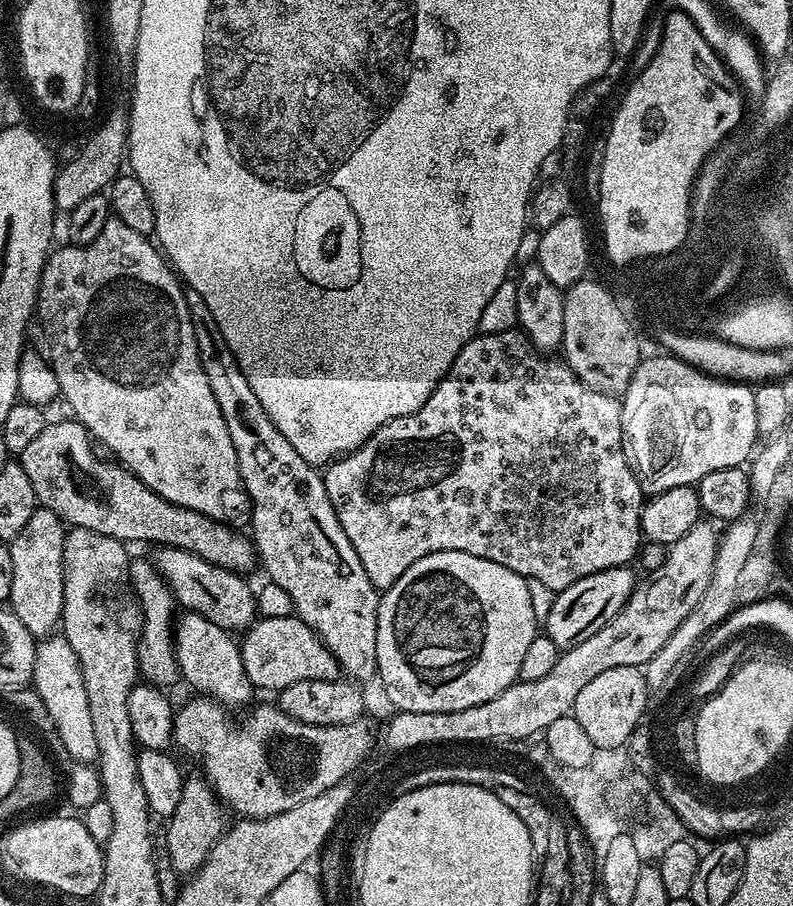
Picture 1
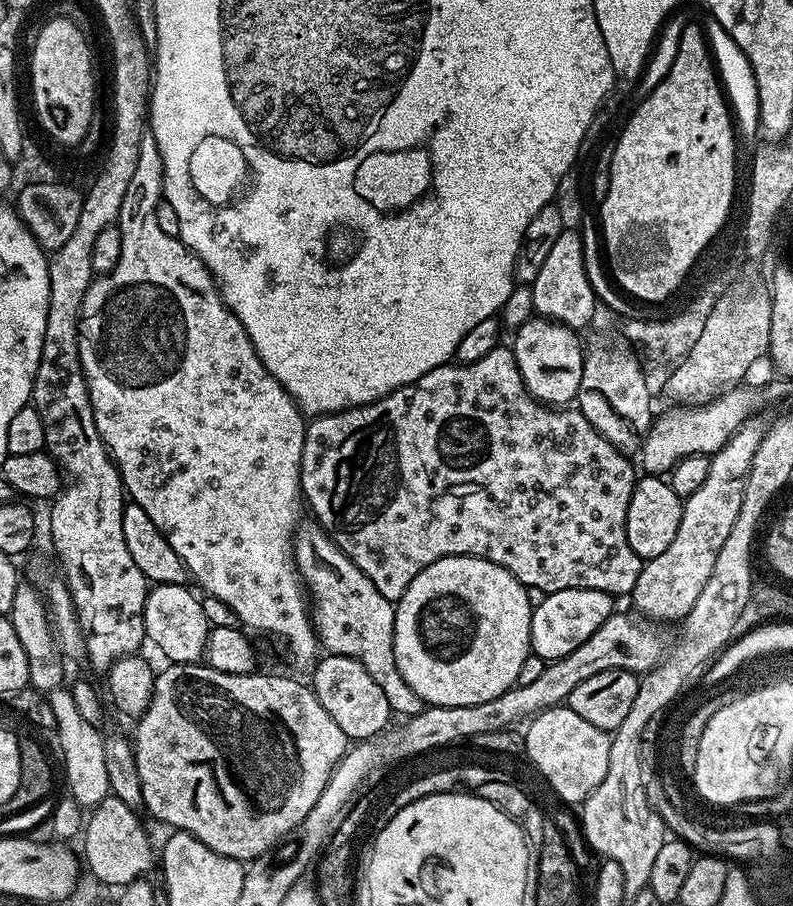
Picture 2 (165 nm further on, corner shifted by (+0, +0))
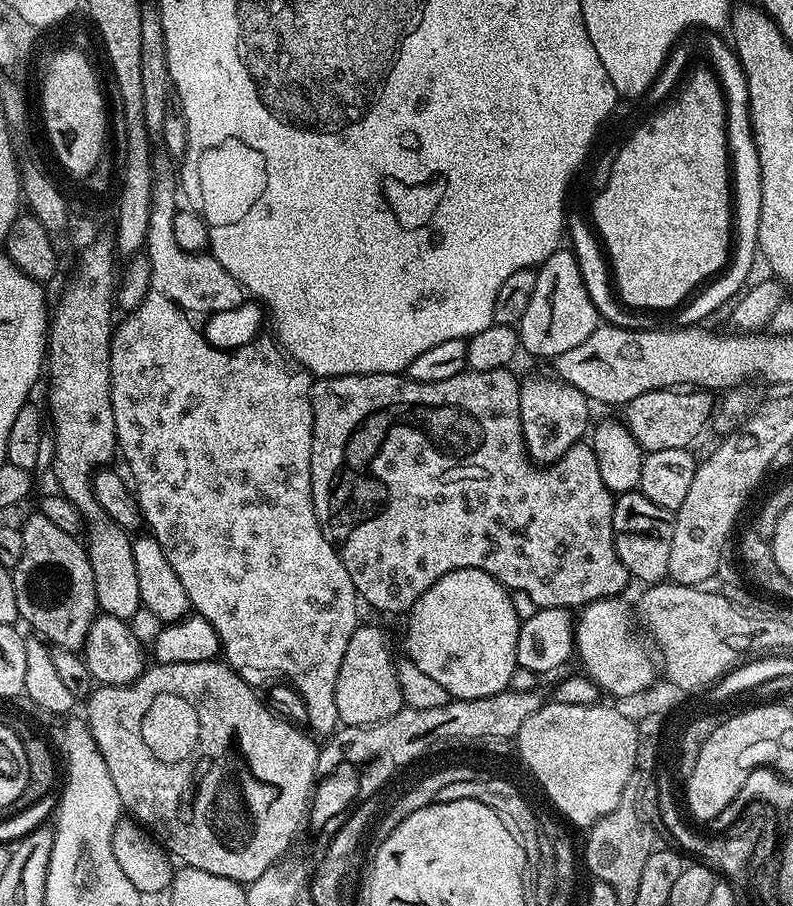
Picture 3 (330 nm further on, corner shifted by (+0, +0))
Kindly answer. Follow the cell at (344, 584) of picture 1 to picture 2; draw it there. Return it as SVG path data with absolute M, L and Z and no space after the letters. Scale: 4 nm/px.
M304 522L299 525L298 535L294 540L294 555L296 566L300 569L301 581L306 585L306 592L310 597L310 615L319 647L325 653L333 656L345 656L362 662L362 666L366 666L366 670L370 670L370 678L374 678L374 682L378 682L382 694L386 694L386 702L390 702L393 713L397 717L407 718L423 712L426 707L424 700L418 698L418 694L414 694L414 690L410 690L410 686L406 686L406 678L402 678L402 674L398 674L398 666L394 662L396 609L393 601L382 598L382 594L378 594L374 582L370 582L370 578L366 578L366 574L362 574L362 570L358 570L358 566L354 566L354 562L350 562L347 554L315 522L309 522L309 524Z

